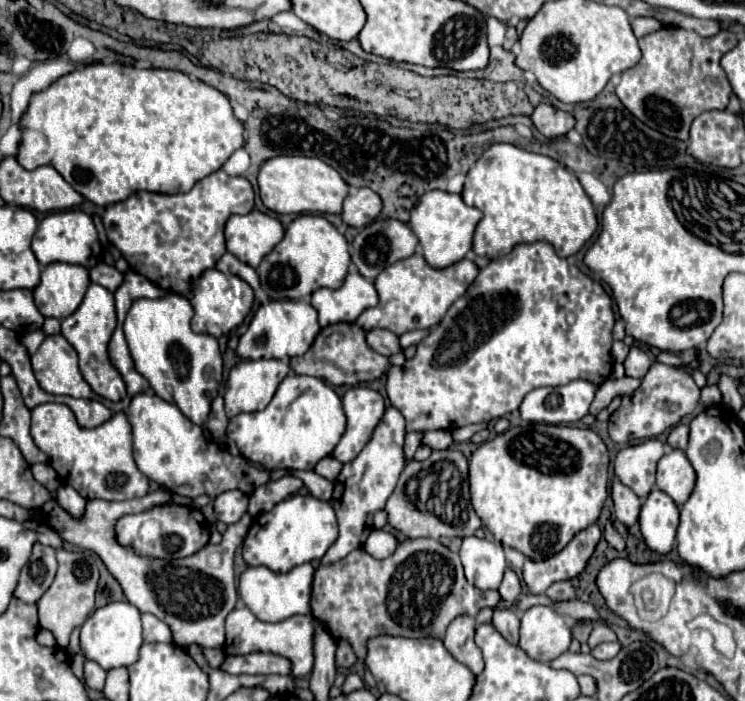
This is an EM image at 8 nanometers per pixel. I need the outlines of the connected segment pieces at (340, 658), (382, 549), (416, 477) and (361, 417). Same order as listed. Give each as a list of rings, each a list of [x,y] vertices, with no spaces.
[[[346,640],[338,642],[338,648],[336,648],[336,666],[338,668],[350,668],[354,662],[356,662],[356,656],[354,656],[350,644]]]
[[[372,530],[364,542],[364,550],[374,558],[388,558],[396,550],[396,538],[384,530]]]
[[[456,448],[436,450],[424,462],[410,460],[402,470],[392,496],[386,500],[384,510],[388,514],[388,524],[408,538],[466,538],[482,526],[482,520],[476,516],[470,504],[468,460]]]
[[[356,386],[344,394],[342,404],[346,410],[348,428],[338,446],[334,448],[332,456],[344,464],[354,460],[360,454],[360,450],[368,444],[374,428],[384,416],[386,400],[380,392],[368,386]]]

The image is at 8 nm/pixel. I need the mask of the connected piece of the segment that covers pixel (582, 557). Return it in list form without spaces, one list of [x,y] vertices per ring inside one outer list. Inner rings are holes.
[[[592,524],[584,532],[576,534],[572,544],[568,544],[564,552],[558,552],[556,556],[550,556],[548,560],[542,562],[526,560],[522,568],[522,580],[528,588],[528,594],[544,594],[550,584],[570,580],[582,574],[600,536],[602,536],[600,528]]]

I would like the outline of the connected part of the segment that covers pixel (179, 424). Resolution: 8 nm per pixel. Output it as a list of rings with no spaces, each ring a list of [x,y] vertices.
[[[140,392],[132,398],[126,410],[128,422],[134,434],[134,460],[140,472],[150,480],[158,482],[162,488],[196,498],[200,494],[210,496],[212,500],[226,490],[242,490],[244,494],[254,492],[258,486],[270,480],[270,470],[256,468],[244,456],[232,456],[224,448],[216,446],[204,436],[202,426],[192,424],[176,404],[168,404],[152,392]]]

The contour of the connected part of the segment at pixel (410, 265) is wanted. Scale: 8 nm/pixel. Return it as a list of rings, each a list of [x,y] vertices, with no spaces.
[[[414,254],[408,260],[400,260],[380,272],[380,276],[374,282],[380,294],[380,302],[376,308],[364,310],[360,318],[356,320],[356,324],[366,332],[372,328],[386,328],[398,336],[410,330],[434,328],[440,324],[440,320],[444,318],[452,302],[456,302],[466,292],[466,288],[474,282],[476,274],[478,274],[478,268],[468,258],[448,268],[436,270],[424,260],[424,256]]]

